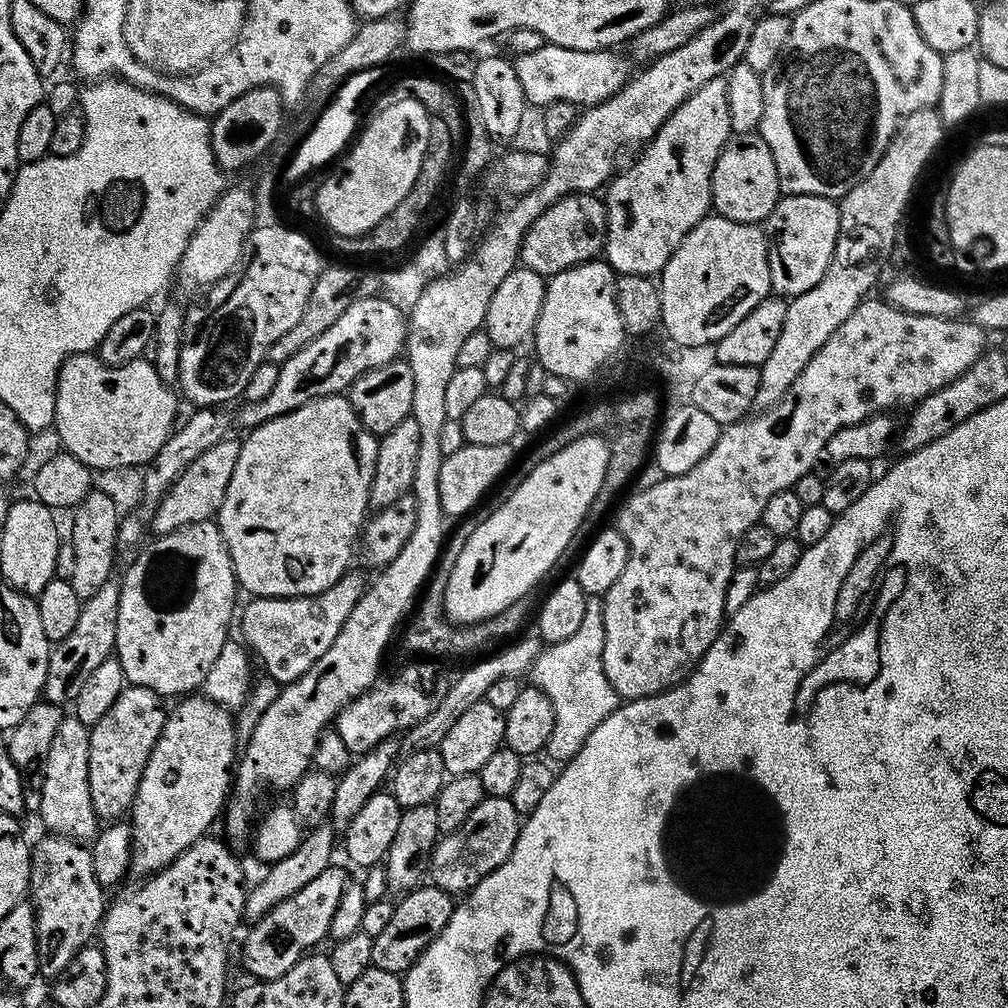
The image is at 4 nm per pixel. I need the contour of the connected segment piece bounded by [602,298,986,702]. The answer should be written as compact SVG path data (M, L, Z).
M876 299L865 300L851 318L838 329L834 338L830 338L830 342L826 342L826 346L822 346L822 350L818 350L818 354L812 359L810 366L806 366L806 370L802 370L802 378L798 378L798 382L794 382L794 386L790 386L786 398L782 398L782 402L777 408L771 408L766 413L753 415L739 424L725 427L720 433L718 446L714 446L712 453L697 468L690 470L690 474L660 478L657 484L650 485L645 492L640 492L625 502L624 509L620 512L618 530L626 538L630 558L626 566L626 574L622 574L622 578L618 578L618 582L614 582L614 586L602 597L604 621L606 622L604 669L606 670L606 678L610 678L610 686L614 686L621 701L645 700L651 696L660 696L663 692L670 692L673 688L680 687L699 668L700 663L704 661L704 656L714 646L714 642L726 624L724 607L728 604L728 587L732 584L732 575L738 571L736 551L741 538L751 528L755 528L761 523L763 512L775 495L793 491L796 483L802 478L813 475L815 468L812 467L818 462L821 463L826 446L830 442L830 438L834 438L834 434L838 434L844 428L853 428L864 424L876 416L896 414L899 408L909 407L908 409L911 409L926 398L930 398L930 394L942 390L947 384L954 382L962 374L966 374L966 370L970 370L974 366L974 362L978 362L981 356L985 355L984 339L986 339L986 333L976 323L964 324L963 319L943 320L942 318L910 316L905 312L897 311L896 308L889 307L881 299L880 301Z

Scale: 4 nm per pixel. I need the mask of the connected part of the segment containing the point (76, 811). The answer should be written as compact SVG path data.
M66 718L62 726L58 726L58 735L50 746L50 758L46 758L42 773L42 810L38 813L53 837L85 846L91 845L102 831L102 821L96 816L90 794L91 737L91 731L81 720Z

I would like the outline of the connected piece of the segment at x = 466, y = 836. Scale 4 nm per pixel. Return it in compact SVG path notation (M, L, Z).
M485 798L482 806L466 818L466 826L462 826L462 830L443 837L436 845L431 863L431 883L453 898L473 892L484 879L508 861L510 854L514 854L521 827L522 817L511 799Z

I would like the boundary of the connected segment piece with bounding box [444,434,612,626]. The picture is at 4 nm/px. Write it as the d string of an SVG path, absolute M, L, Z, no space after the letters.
M589 434L578 442L566 446L554 458L540 460L537 468L517 486L512 497L476 528L476 533L464 544L452 568L450 586L444 599L444 615L457 626L487 624L495 616L508 612L519 600L524 600L552 571L556 563L568 552L572 539L580 532L584 519L589 519L592 503L598 498L610 470L612 447L600 434Z

